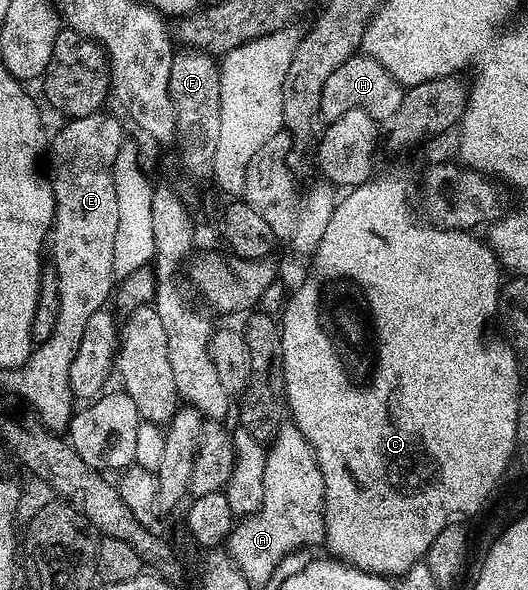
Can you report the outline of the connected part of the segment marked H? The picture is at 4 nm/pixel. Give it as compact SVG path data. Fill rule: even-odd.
M355 54L346 59L326 78L319 100L320 119L329 124L350 109L361 109L378 122L388 121L400 108L405 89L392 73L365 54Z

